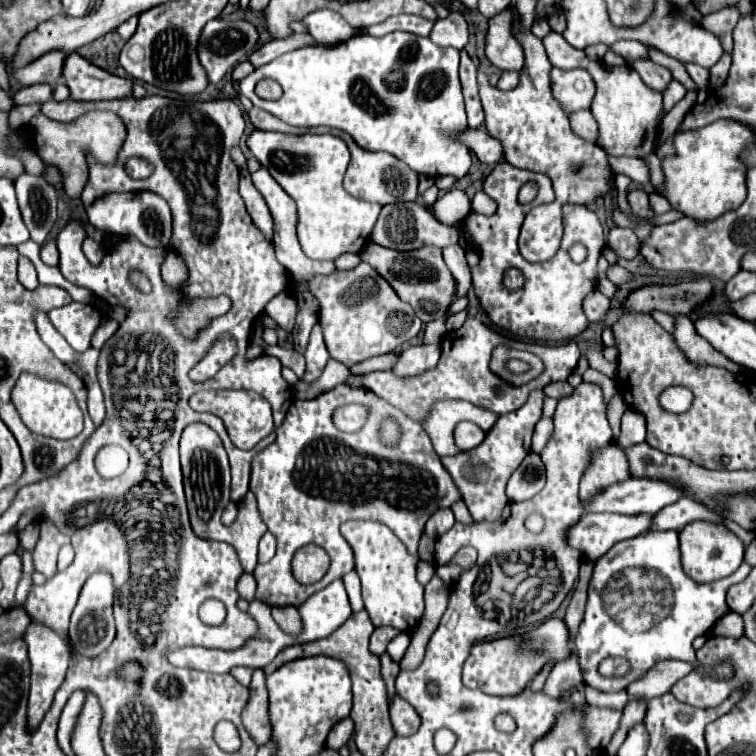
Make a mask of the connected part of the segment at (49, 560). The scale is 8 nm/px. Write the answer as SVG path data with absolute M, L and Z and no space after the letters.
M41 520L41 540L33 550L35 570L41 572L45 578L53 578L57 572L57 552L59 548L69 542L69 536L55 528L53 520Z

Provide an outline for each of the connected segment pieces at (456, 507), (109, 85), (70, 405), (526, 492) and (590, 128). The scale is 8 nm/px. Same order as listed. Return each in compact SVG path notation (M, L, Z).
M457 500L453 506L451 506L451 510L453 510L453 514L455 514L455 520L459 520L459 522L473 522L473 518L471 518L471 514L469 514L469 510L467 510L467 506L465 506L465 502L463 500Z
M71 52L65 60L63 76L73 100L123 100L133 96L133 82L129 78L119 78L97 68L77 52Z
M23 372L13 388L13 404L23 418L23 422L37 434L53 436L53 438L73 438L83 430L84 418L81 409L69 386L47 380L31 372Z
M527 456L507 482L507 498L511 502L523 502L539 494L545 486L545 464L539 456Z
M589 109L571 112L571 114L569 114L569 120L571 120L571 128L575 130L575 134L579 134L579 136L585 138L585 140L595 142L597 124L595 124L595 120L593 120Z

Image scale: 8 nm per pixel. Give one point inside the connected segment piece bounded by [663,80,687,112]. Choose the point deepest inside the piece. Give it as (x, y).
(675, 91)

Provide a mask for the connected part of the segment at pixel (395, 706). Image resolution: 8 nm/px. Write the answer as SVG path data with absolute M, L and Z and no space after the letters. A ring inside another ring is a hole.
M393 696L391 704L389 704L389 712L391 712L391 724L395 728L395 734L399 736L411 736L417 732L419 728L419 714L415 712L415 708L401 700L401 696Z

